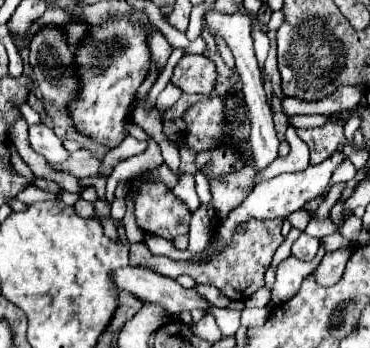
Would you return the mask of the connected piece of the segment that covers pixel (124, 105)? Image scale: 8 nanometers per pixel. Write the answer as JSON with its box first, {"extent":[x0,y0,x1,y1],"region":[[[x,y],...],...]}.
{"extent":[72,16,150,148],"region":[[[124,16],[112,18],[106,24],[94,24],[90,36],[76,50],[76,66],[84,78],[84,90],[72,106],[72,120],[80,132],[114,148],[126,136],[124,120],[134,102],[134,94],[150,68],[150,52],[140,24],[130,24]]]}

